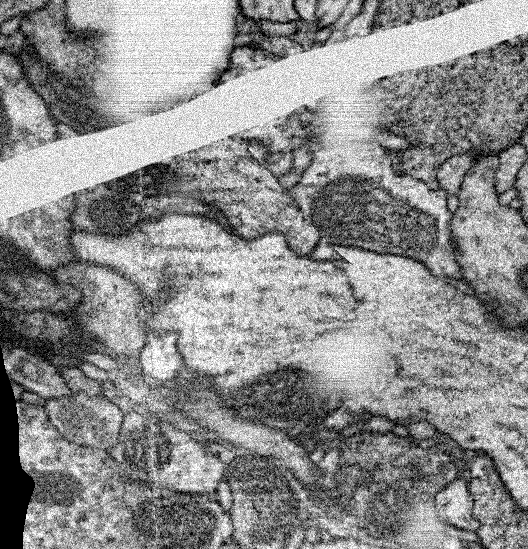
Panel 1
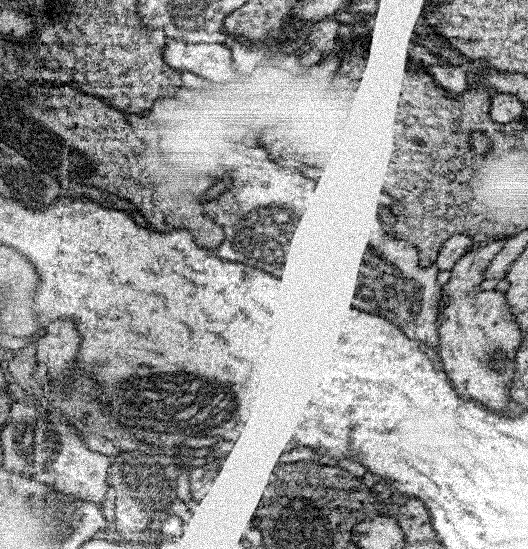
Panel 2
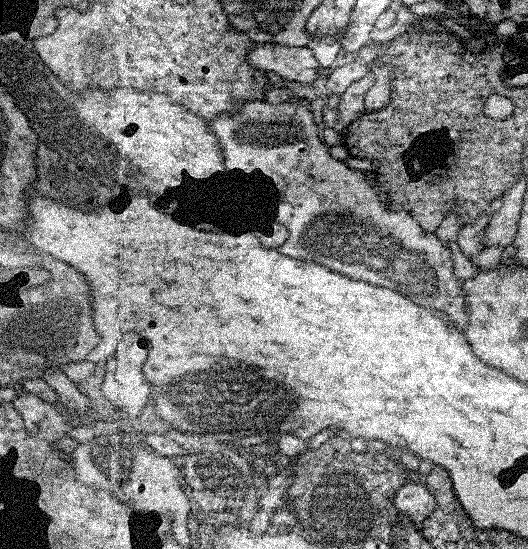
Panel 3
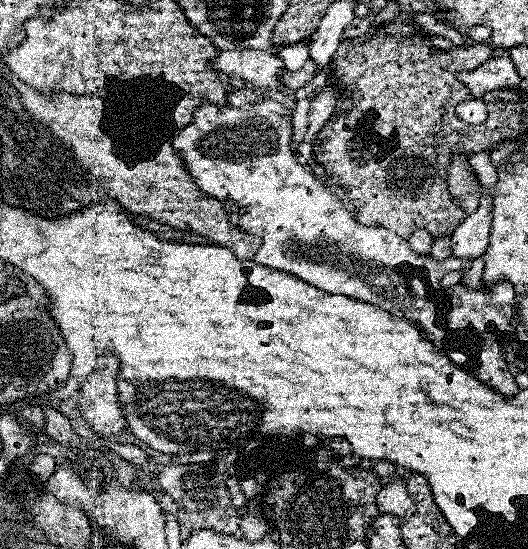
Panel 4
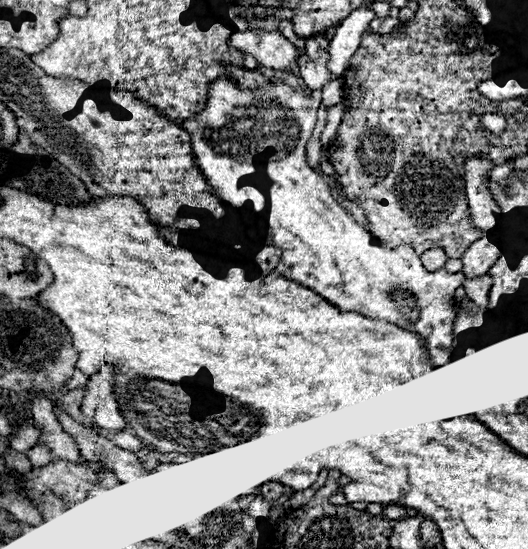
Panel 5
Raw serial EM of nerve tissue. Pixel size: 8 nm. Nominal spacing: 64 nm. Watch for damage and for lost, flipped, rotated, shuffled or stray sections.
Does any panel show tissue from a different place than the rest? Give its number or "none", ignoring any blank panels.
none

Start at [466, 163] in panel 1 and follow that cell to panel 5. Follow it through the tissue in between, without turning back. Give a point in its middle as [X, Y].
[434, 259]

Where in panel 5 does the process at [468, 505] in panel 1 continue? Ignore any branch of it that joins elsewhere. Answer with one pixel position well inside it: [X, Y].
[405, 536]

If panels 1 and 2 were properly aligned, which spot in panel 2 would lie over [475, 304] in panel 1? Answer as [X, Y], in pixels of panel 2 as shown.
[440, 368]

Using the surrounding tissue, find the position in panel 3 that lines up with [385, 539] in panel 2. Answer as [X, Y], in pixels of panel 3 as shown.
[418, 509]

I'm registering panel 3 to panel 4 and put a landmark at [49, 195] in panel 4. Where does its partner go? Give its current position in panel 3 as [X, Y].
[76, 180]

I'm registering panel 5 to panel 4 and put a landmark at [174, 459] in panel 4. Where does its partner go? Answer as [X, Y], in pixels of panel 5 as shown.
[173, 454]

